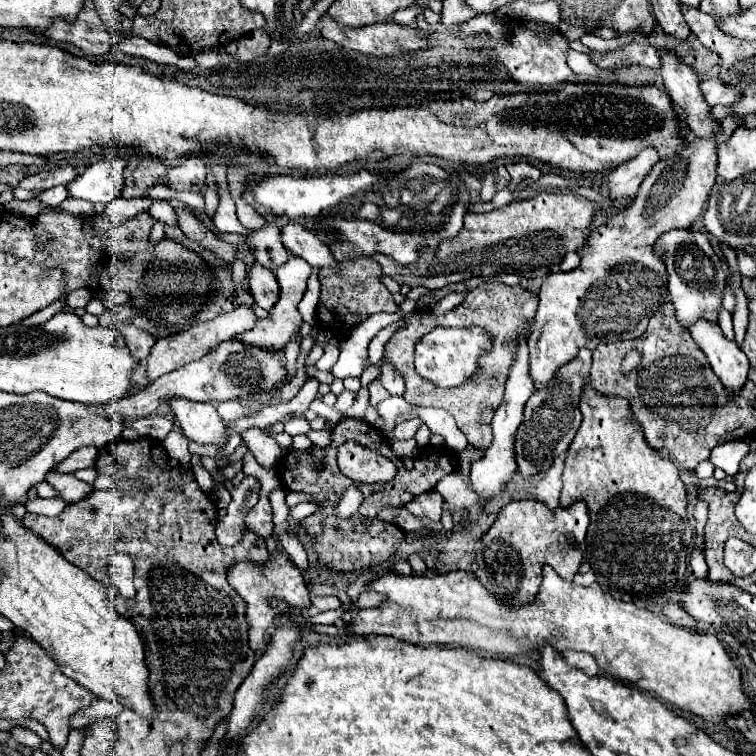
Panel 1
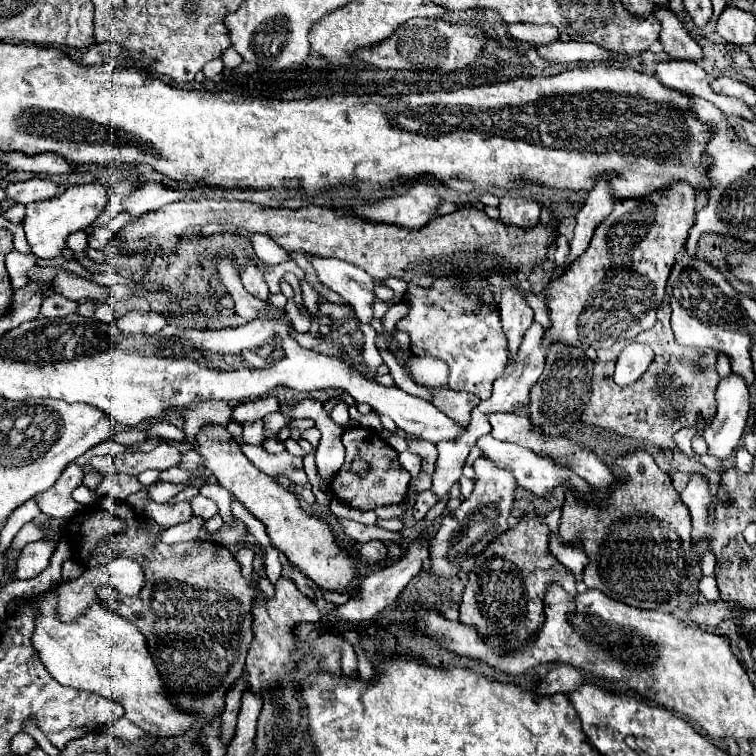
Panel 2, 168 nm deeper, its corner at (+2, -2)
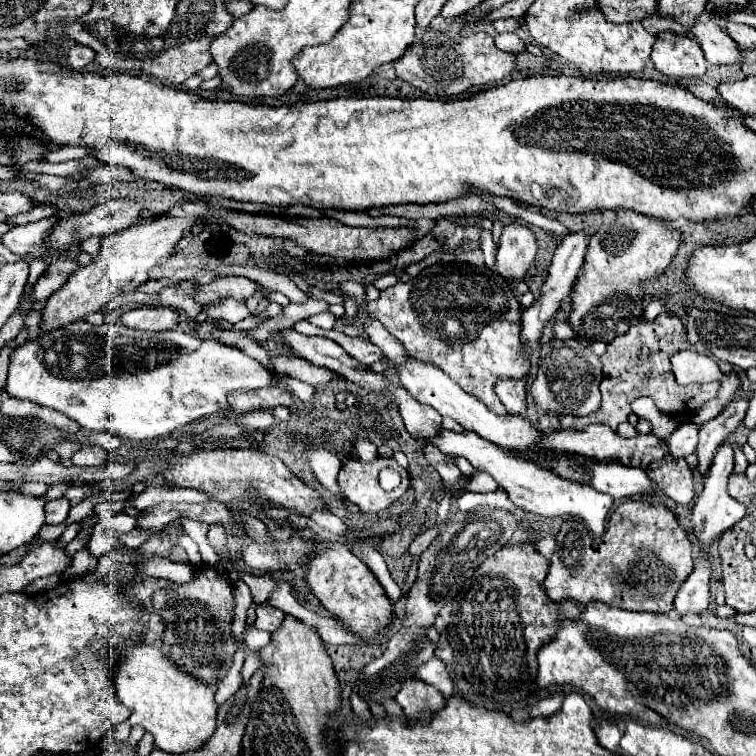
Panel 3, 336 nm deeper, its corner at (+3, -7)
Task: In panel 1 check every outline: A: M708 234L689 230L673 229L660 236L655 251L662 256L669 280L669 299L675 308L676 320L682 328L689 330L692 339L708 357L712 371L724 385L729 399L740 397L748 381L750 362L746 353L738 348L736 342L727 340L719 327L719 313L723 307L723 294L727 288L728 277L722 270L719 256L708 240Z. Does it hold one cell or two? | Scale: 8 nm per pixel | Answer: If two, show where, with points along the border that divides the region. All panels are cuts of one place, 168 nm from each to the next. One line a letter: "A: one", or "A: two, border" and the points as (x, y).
A: two, border (718, 325), (706, 319), (700, 319), (690, 329)

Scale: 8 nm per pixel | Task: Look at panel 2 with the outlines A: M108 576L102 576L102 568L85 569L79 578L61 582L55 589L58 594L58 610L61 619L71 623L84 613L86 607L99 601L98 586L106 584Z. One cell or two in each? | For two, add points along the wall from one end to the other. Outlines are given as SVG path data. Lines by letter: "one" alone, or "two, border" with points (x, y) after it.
A: one

